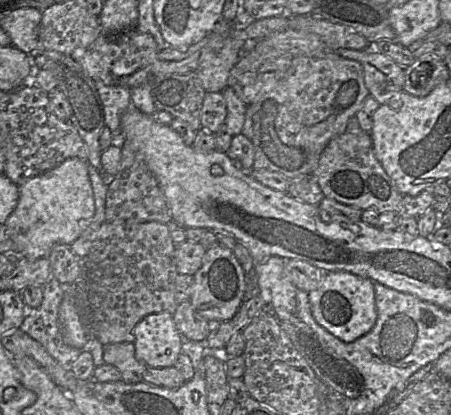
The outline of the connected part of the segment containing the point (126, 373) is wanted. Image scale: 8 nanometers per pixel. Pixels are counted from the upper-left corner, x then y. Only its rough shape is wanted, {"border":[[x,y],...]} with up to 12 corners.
{"border":[[133,342],[105,345],[105,364],[125,383],[143,381],[147,367],[136,359]]}

